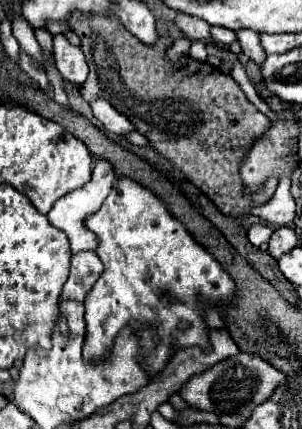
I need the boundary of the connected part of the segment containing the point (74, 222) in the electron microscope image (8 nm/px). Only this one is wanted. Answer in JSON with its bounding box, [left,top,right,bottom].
[48,159,116,253]

